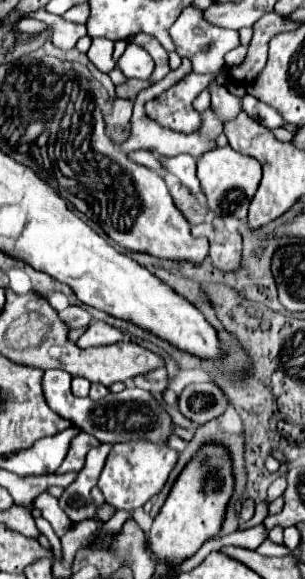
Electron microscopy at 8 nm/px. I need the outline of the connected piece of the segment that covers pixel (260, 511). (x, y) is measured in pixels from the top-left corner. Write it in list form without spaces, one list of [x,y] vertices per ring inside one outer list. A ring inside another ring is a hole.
[[[265,501],[257,504],[255,507],[254,516],[249,521],[241,523],[238,526],[238,530],[245,530],[261,524],[268,516],[268,507],[269,504]]]

